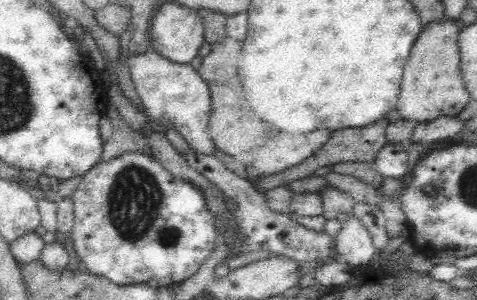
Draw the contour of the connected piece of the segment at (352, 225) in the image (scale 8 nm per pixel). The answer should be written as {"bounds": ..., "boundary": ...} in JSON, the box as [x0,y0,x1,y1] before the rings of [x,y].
{"bounds":[335,214,377,267],"boundary":[[[354,214],[342,223],[335,239],[340,252],[338,256],[350,267],[362,267],[368,264],[371,256],[377,251],[373,247],[370,232]]]}

